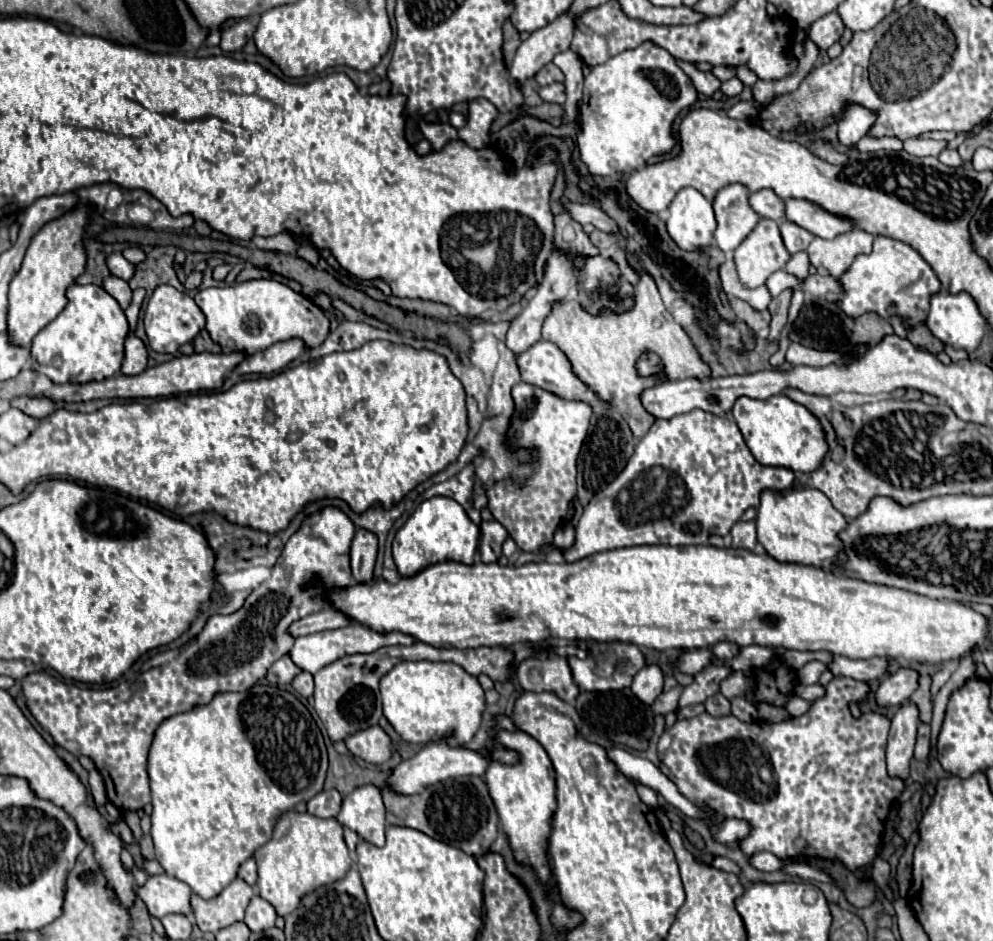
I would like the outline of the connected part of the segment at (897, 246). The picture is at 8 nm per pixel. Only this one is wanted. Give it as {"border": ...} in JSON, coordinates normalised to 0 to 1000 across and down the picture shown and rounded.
{"border":[[[884,250],[880,254],[878,269],[864,271],[856,288],[852,288],[846,299],[850,303],[850,318],[844,320],[844,324],[850,328],[852,335],[864,337],[870,330],[882,330],[888,337],[896,337],[898,333],[902,333],[906,339],[910,339],[912,345],[920,345],[933,339],[937,313],[947,307],[945,292],[928,275],[928,271],[914,258],[892,250]]]}

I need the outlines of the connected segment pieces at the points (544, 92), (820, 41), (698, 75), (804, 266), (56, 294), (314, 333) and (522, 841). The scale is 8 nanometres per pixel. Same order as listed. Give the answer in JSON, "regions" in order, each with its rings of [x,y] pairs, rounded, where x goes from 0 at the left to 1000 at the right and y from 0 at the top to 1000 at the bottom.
{"regions":[[[[556,88],[556,90],[550,90],[550,92],[544,92],[544,103],[548,107],[554,107],[554,109],[568,109],[570,107],[570,95],[568,95],[568,88]]],[[[834,14],[828,20],[820,22],[816,27],[816,41],[826,50],[826,52],[834,52],[836,48],[844,46],[848,35],[850,35],[850,24],[846,20],[844,14]]],[[[683,67],[689,75],[691,75],[691,80],[697,84],[697,88],[699,88],[699,92],[707,99],[707,101],[717,101],[721,95],[725,95],[725,86],[717,80],[717,78],[707,78],[707,75],[703,75],[699,69],[695,69],[695,67]]],[[[812,267],[802,269],[802,271],[792,279],[790,286],[792,286],[792,290],[804,294],[806,299],[812,299],[812,296],[814,296],[814,286],[816,286],[816,277],[814,277]]],[[[79,216],[73,224],[46,237],[32,254],[22,286],[12,296],[8,311],[8,354],[14,367],[30,367],[34,356],[66,326],[66,307],[87,288],[87,262],[83,254],[91,235],[89,220]]],[[[258,296],[238,303],[201,307],[195,313],[197,324],[207,337],[207,352],[213,362],[224,369],[224,375],[242,373],[256,377],[280,362],[304,360],[308,371],[324,367],[332,354],[332,341],[314,318],[294,309],[276,296]]],[[[499,777],[495,781],[495,787],[514,787],[514,796],[524,802],[524,809],[518,813],[510,813],[504,809],[493,809],[487,830],[491,834],[493,847],[502,860],[504,877],[508,885],[512,887],[514,900],[520,906],[520,915],[534,917],[540,928],[544,930],[544,936],[552,936],[556,928],[556,919],[550,917],[550,900],[552,900],[552,887],[554,887],[554,870],[560,858],[558,847],[558,817],[552,800],[548,794],[528,777]]]]}

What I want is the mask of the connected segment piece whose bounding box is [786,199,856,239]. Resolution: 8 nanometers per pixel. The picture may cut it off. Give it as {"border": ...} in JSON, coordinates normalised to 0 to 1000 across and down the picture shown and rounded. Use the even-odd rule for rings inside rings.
{"border":[[[792,211],[792,233],[828,254],[840,254],[862,241],[858,233],[840,228],[814,211]]]}

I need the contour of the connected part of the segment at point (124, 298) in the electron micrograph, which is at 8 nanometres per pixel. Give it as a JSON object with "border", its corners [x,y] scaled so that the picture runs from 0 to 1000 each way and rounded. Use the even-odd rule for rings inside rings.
{"border":[[[109,294],[109,296],[105,296],[105,307],[121,322],[123,328],[127,328],[131,324],[131,305],[125,296]]]}

